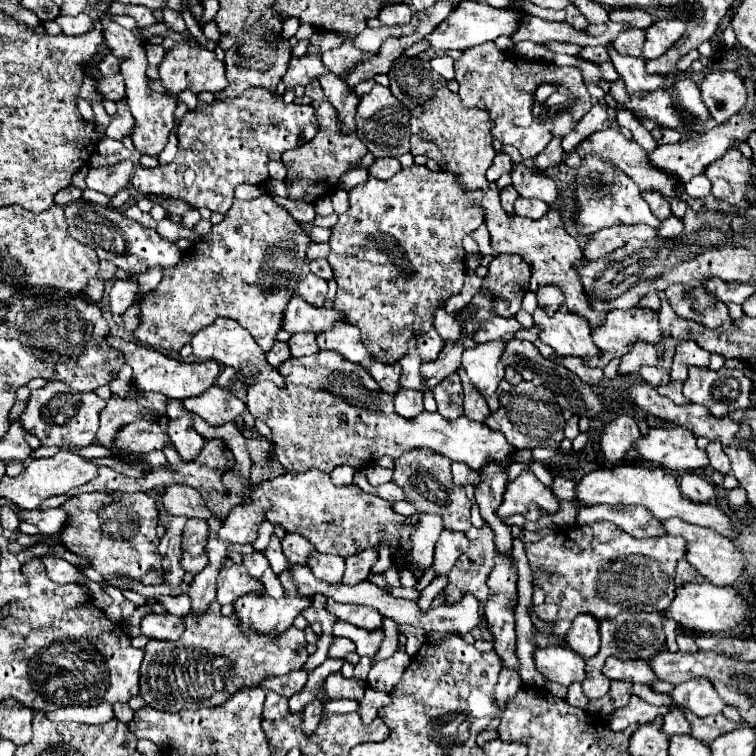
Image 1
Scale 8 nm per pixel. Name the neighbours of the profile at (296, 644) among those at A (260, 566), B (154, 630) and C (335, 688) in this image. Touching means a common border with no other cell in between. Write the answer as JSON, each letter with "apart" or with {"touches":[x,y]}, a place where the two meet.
{"A":"apart","B":{"touches":[172,640]},"C":"apart"}

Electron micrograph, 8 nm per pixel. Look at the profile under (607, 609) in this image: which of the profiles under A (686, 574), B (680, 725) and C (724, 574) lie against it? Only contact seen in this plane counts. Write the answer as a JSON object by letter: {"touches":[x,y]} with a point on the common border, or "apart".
{"A":{"touches":[675,572]},"B":"apart","C":{"touches":[683,538]}}

